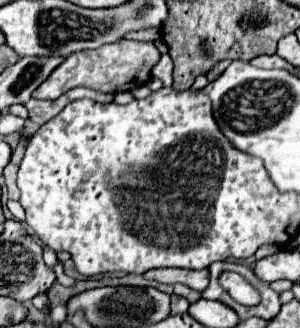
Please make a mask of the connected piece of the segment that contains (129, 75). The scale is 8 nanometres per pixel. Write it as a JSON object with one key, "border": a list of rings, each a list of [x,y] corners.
{"border":[[[120,40],[120,42],[112,42],[112,44],[104,44],[96,50],[88,50],[88,52],[74,52],[70,58],[64,60],[64,64],[60,64],[60,68],[56,68],[52,72],[52,76],[42,82],[36,90],[34,90],[34,98],[38,100],[56,100],[60,98],[64,92],[76,88],[76,86],[86,86],[98,92],[126,92],[134,86],[142,86],[150,80],[150,70],[152,66],[158,62],[160,52],[154,46],[154,42],[136,42],[136,40]]]}

